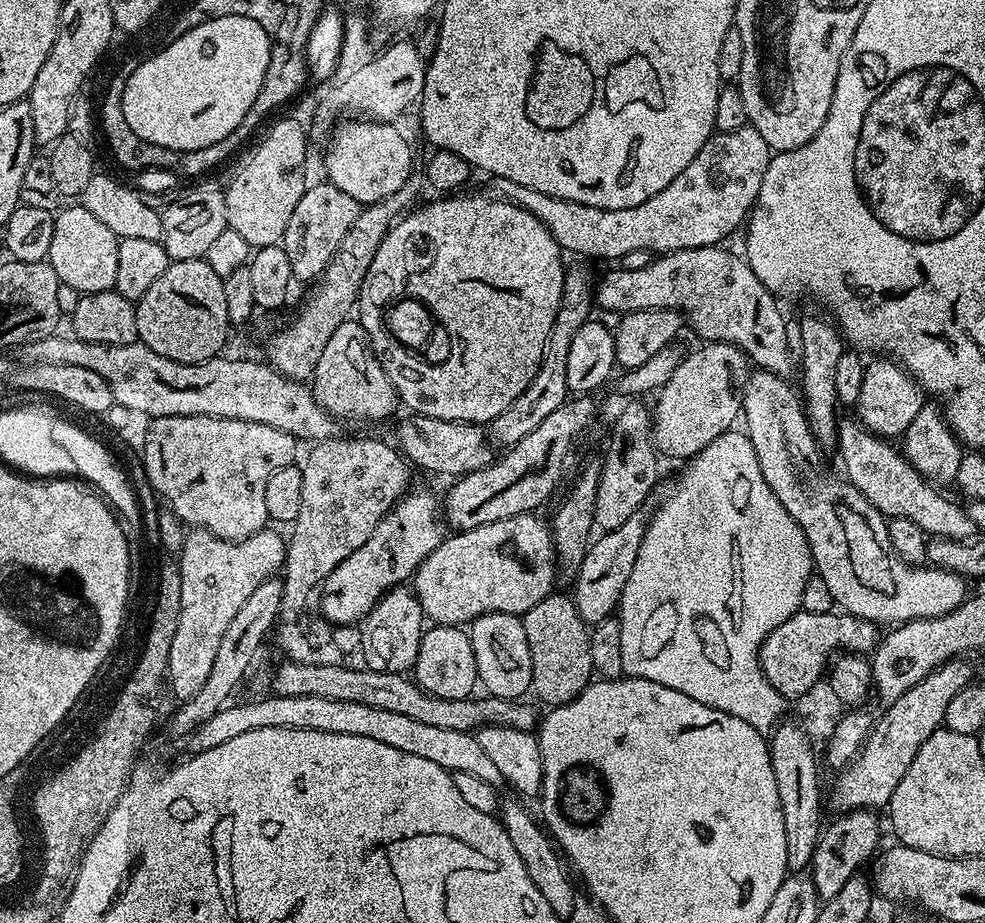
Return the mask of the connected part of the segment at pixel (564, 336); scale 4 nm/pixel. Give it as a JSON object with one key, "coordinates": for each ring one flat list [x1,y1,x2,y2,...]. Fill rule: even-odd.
{"coordinates":[[576,262,573,268,571,265,564,273,560,309,558,314,554,314,554,326,550,326,550,334,546,338,540,369,534,374,526,390,522,390,522,394,518,394,518,398,514,398,514,402,510,402,506,410,502,410,502,414,498,414,486,425,486,435,497,449,507,450,522,442,526,434,531,434,549,414,554,414,554,410,558,410,558,406,569,399,566,361,570,355,570,342,593,315,592,308,594,309,594,276,592,280,591,270,580,264,583,263]]}

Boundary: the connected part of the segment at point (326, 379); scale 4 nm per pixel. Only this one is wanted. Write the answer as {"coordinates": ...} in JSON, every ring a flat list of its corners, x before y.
{"coordinates":[[356,318,344,320,342,326,330,334,330,342,326,342,322,358,318,358,310,387,319,404,341,421,384,420,398,408,394,386,390,378,386,378,386,370,382,370,368,343,366,330]]}

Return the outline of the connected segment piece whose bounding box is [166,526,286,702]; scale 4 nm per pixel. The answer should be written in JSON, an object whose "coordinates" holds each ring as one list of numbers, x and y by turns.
{"coordinates":[[265,526,250,534,247,540,221,540,213,532,197,527,185,535,184,545,178,553,184,578,184,601,178,630,174,630,170,641,166,677,177,701,189,700,202,690,214,666,218,642,222,642,222,634,226,626,230,626,230,618,238,614,239,608,246,603,246,598,250,598,250,594,254,594,256,587,283,569,286,540,275,530,275,527]]}

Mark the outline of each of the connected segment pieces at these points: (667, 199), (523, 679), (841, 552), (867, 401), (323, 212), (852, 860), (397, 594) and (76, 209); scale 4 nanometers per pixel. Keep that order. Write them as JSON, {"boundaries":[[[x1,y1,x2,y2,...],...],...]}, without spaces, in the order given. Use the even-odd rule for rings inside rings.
{"boundaries":[[[750,126,729,132,713,131,710,139,702,146,702,150,694,154,694,162,690,162,690,166,686,166,686,170,682,170,682,174,678,174,678,178,674,178,674,182,670,182,666,190,658,190,654,198,646,198,646,202,622,210,595,208,582,202,570,202,566,198,554,198,554,194,542,194,542,190,532,190,528,186,522,186,521,183,512,182,501,176,493,177,490,183,491,191,495,195,530,210,534,218,538,218,538,222,542,222,550,230,550,234,565,253,573,252,576,258,598,256,606,260,616,260,612,262,620,262,631,252,663,254,691,248,710,248,724,242,739,224,741,227,747,221,752,207,758,203,762,178,773,155,766,138,762,138,762,134,758,134,758,130]],[[488,612,473,620,470,625,476,678,479,687,489,696,519,701,529,695,532,687,530,646,526,642,524,621,519,616]],[[753,371,743,381,744,388,742,384,742,424,744,420,743,427,754,446,754,454,758,454,758,466,762,466,762,478,766,478,766,486,770,486,774,498,778,498,778,502,786,506,786,514,790,514,790,518,794,518,794,522,798,522,804,532,808,548,812,552,815,575,820,576,822,582,826,582,826,590,830,590,833,601,847,615,866,618,877,626,899,626,908,620,938,618,953,612,966,599,965,577,941,568,905,564,899,559,892,550,888,537,888,520,884,515,854,485,849,484,847,479,839,475,831,476,824,469,824,460,820,457,822,449,812,437,808,420,804,417,801,397,794,388,792,393,788,383,785,377,776,376,772,372],[860,509,869,514,866,520,873,542,868,542,868,534,864,529,853,529,851,520,861,518]],[[872,358,864,365,862,394,858,394,854,416,861,428,876,437,900,438,910,426,910,422,914,422,914,417,918,415,918,410,922,410,925,402,924,389,901,364,891,358]],[[312,182,305,187,298,206,294,206,294,215,286,226,286,234,282,241,286,258,290,260,293,281,315,282,320,279,330,258,334,258,342,238,346,238,346,230,354,226,354,218,358,218,361,207,359,202,350,198,350,194,338,190,338,186,333,184]],[[857,810,837,815,832,825,825,827,820,834,820,841,812,855,810,875,816,887,817,897,821,901,834,898,852,876,857,875,859,868,872,854,880,840,880,828,876,825,877,813,872,810]],[[406,586,392,588,371,608,361,626,363,663,379,672,408,672,415,665,424,633,424,615,415,593]],[[76,202,73,208,61,207,55,213,54,238,50,242,47,261,58,274,60,283,74,286,82,294,110,292,116,287,118,278,118,246,121,237,105,226,84,205]]]}

